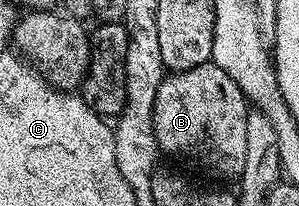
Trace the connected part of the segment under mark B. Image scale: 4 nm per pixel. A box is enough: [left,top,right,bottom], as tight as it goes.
[153,63,249,179]

